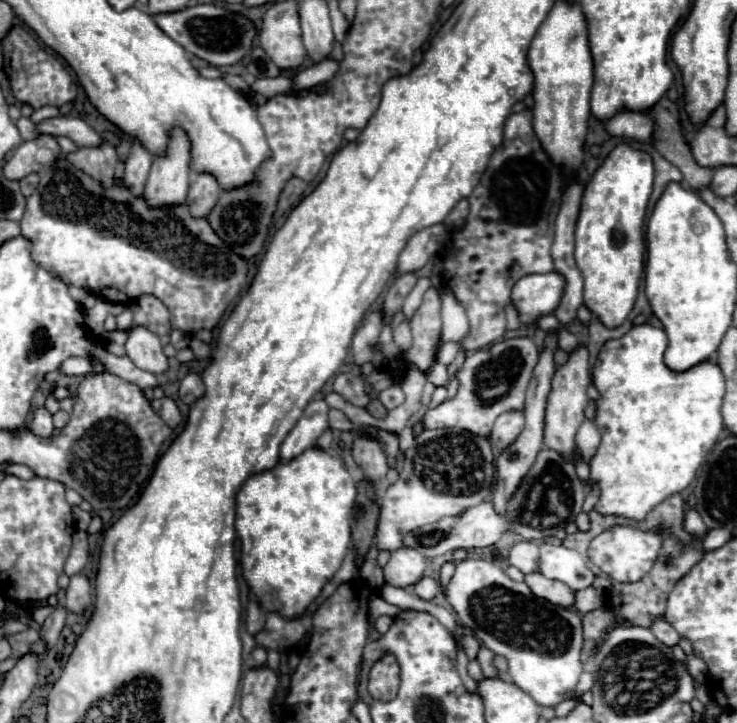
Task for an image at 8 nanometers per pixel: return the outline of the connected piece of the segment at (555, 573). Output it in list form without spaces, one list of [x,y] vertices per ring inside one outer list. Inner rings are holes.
[[[541,543],[539,571],[549,579],[567,583],[575,591],[589,587],[595,577],[587,567],[587,561],[577,551],[559,543]]]

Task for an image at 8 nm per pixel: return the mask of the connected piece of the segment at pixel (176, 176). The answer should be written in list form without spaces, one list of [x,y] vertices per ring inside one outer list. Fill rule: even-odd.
[[[181,127],[169,131],[167,151],[153,159],[143,197],[153,207],[185,203],[191,173],[191,143]]]

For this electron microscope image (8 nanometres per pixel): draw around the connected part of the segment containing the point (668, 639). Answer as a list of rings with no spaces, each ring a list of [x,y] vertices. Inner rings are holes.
[[[657,619],[653,625],[651,625],[651,631],[653,631],[653,635],[661,641],[661,643],[665,643],[667,647],[673,647],[673,645],[679,645],[679,633],[667,623],[667,621],[663,621],[663,619]]]

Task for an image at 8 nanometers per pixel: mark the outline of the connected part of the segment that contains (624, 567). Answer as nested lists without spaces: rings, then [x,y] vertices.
[[[619,525],[619,527],[611,527],[611,529],[603,531],[601,535],[597,535],[591,541],[589,559],[603,573],[607,573],[613,581],[633,583],[633,581],[639,581],[653,567],[659,547],[661,547],[661,541],[663,541],[661,531],[639,531],[639,529]]]

